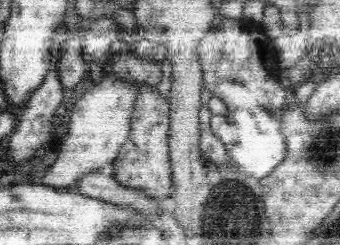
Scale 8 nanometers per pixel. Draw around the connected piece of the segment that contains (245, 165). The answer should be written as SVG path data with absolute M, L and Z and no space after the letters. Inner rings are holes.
M263 105L255 106L253 110L233 110L230 114L230 118L213 115L211 133L225 145L230 162L237 164L240 171L259 180L265 178L286 159L288 153L278 117L263 109Z

